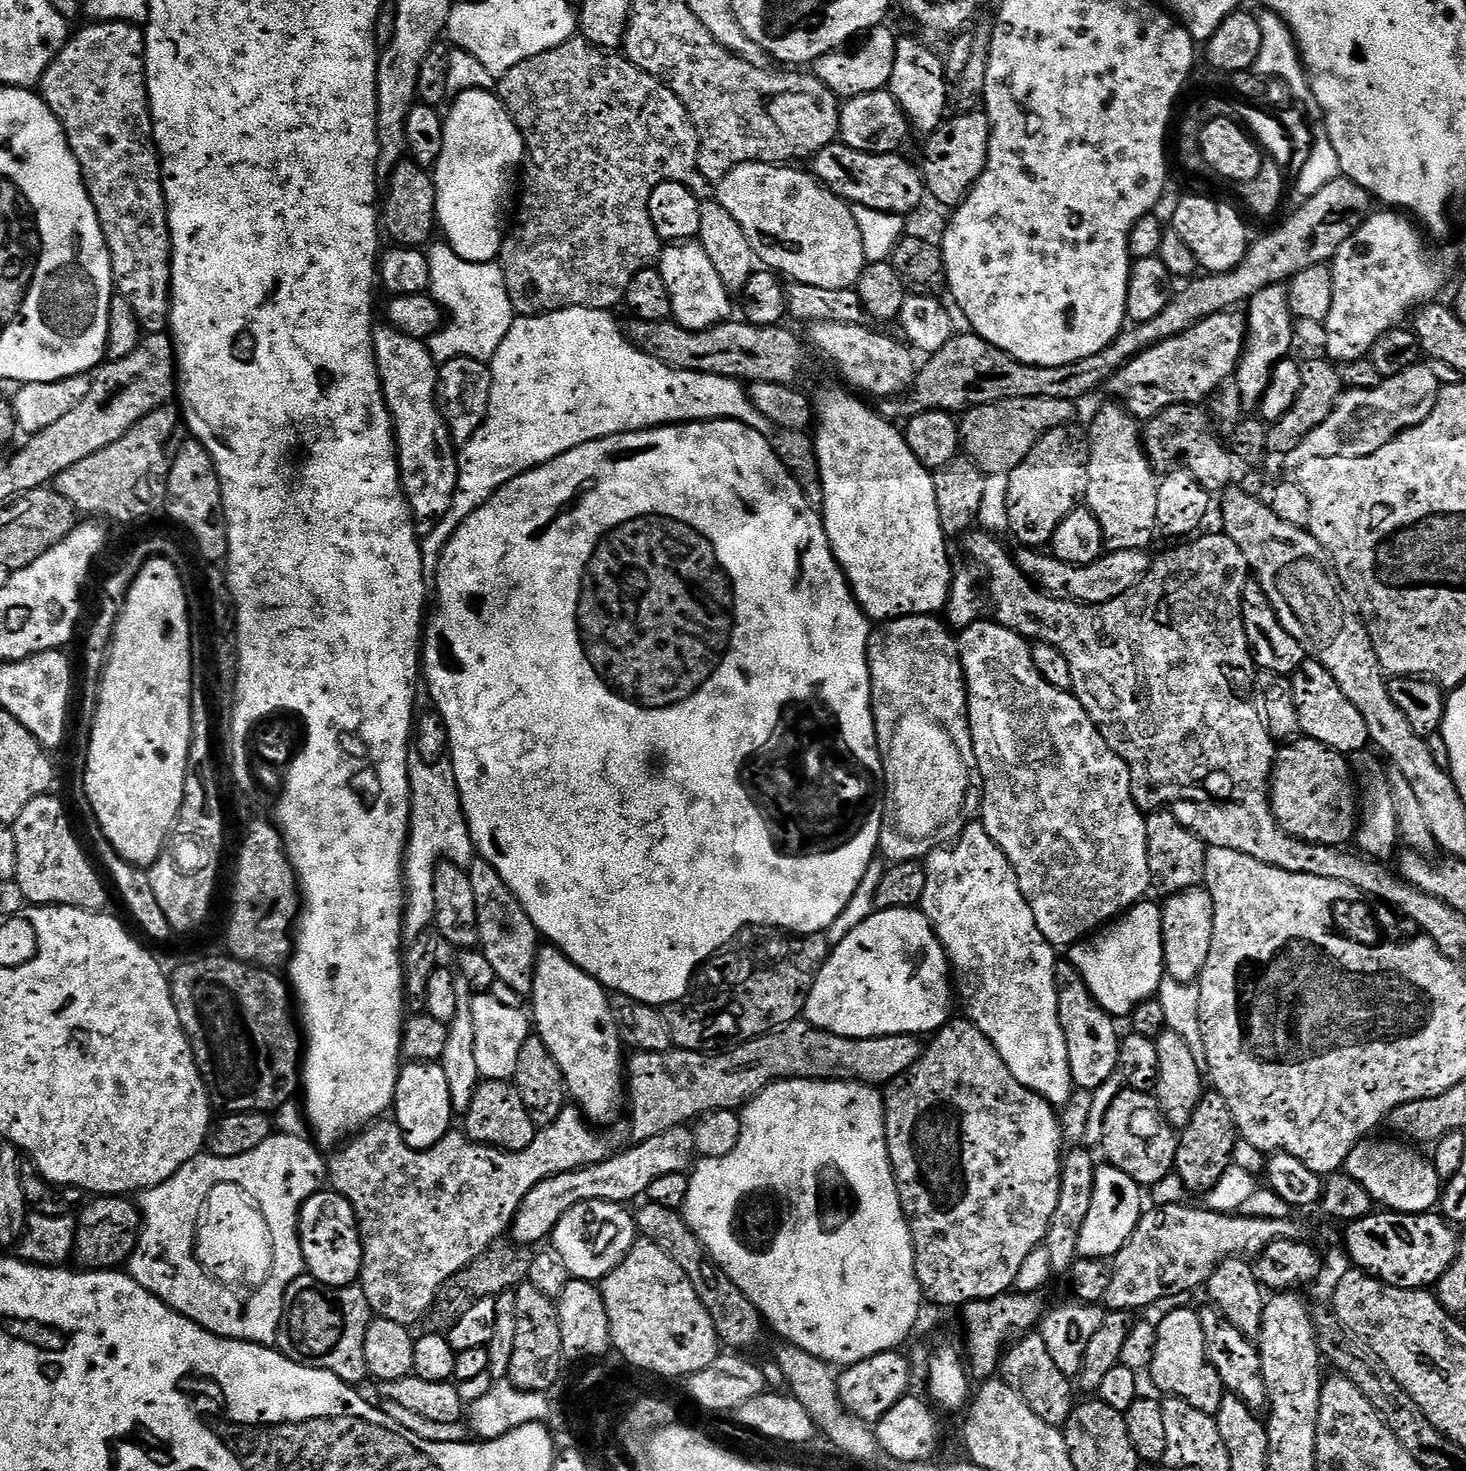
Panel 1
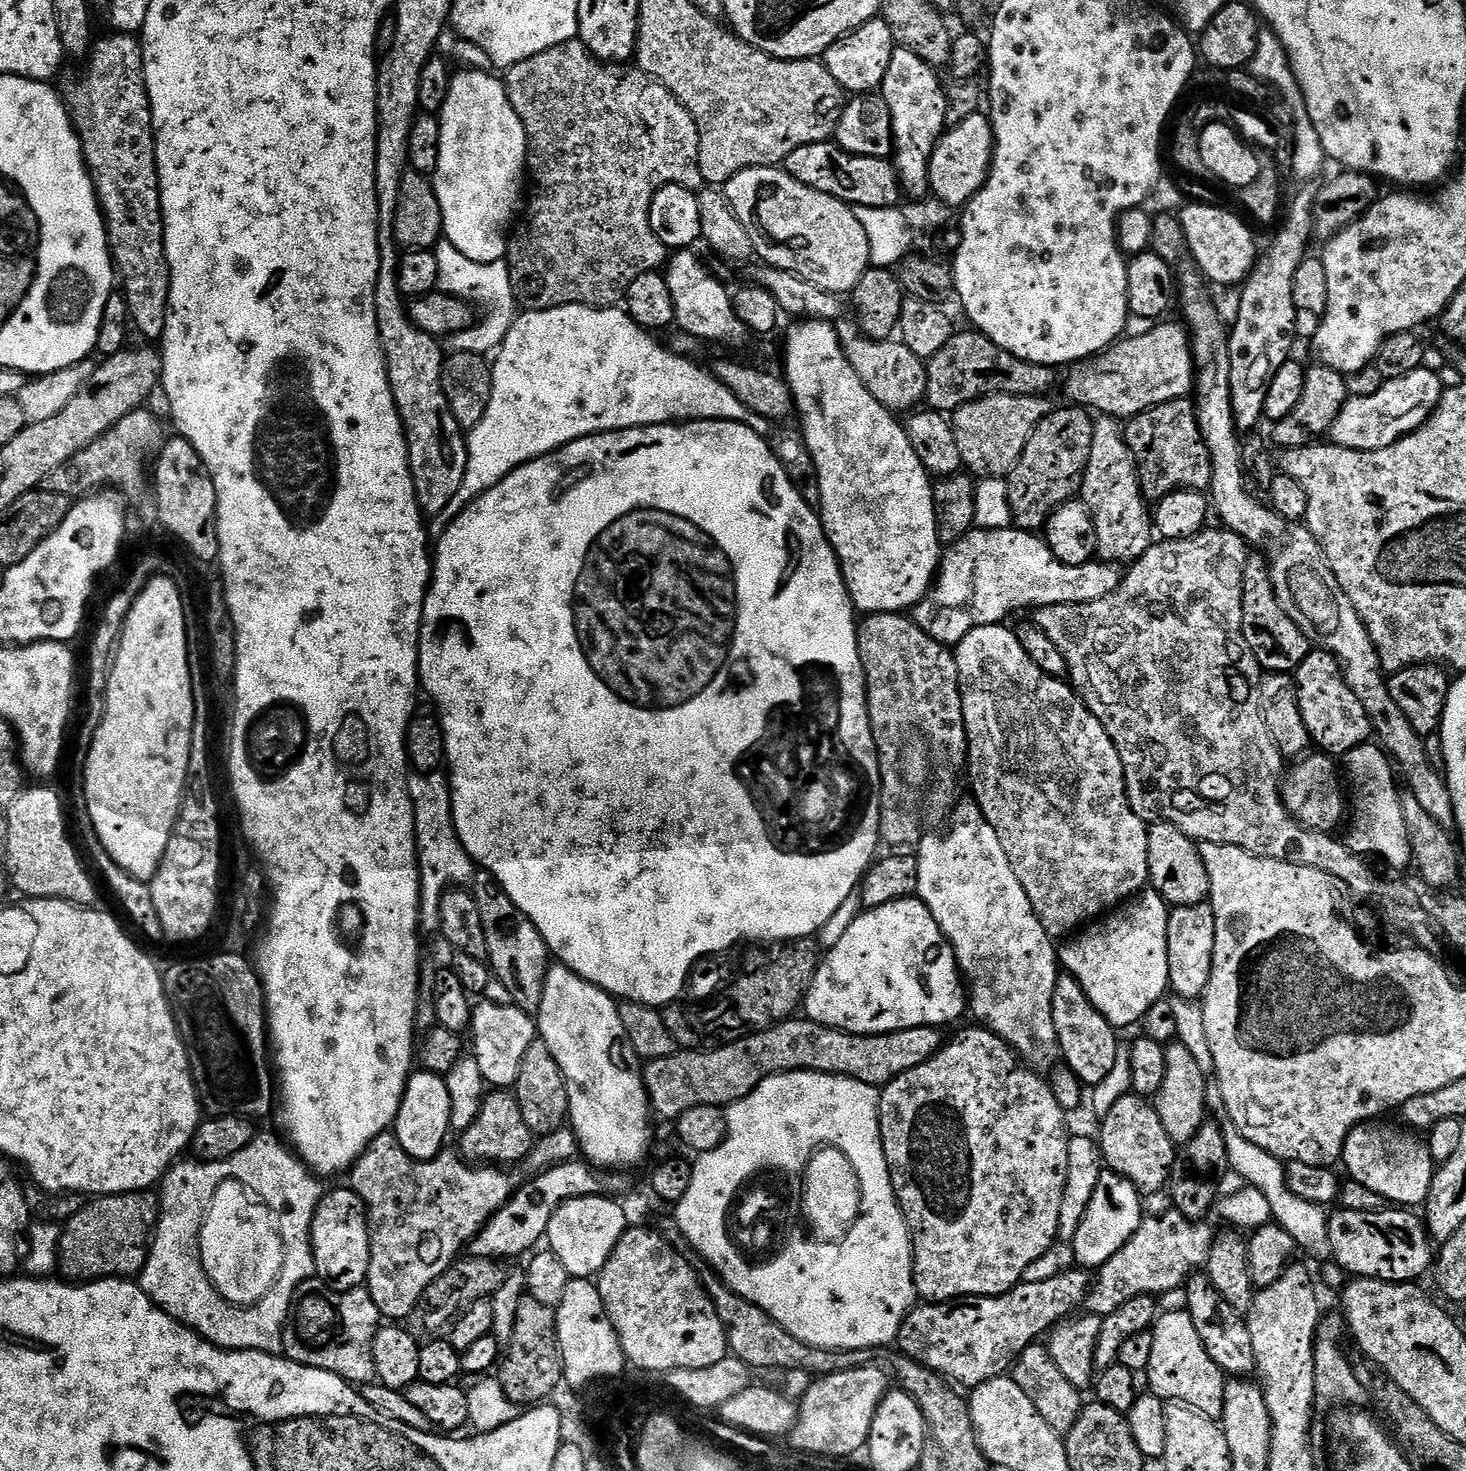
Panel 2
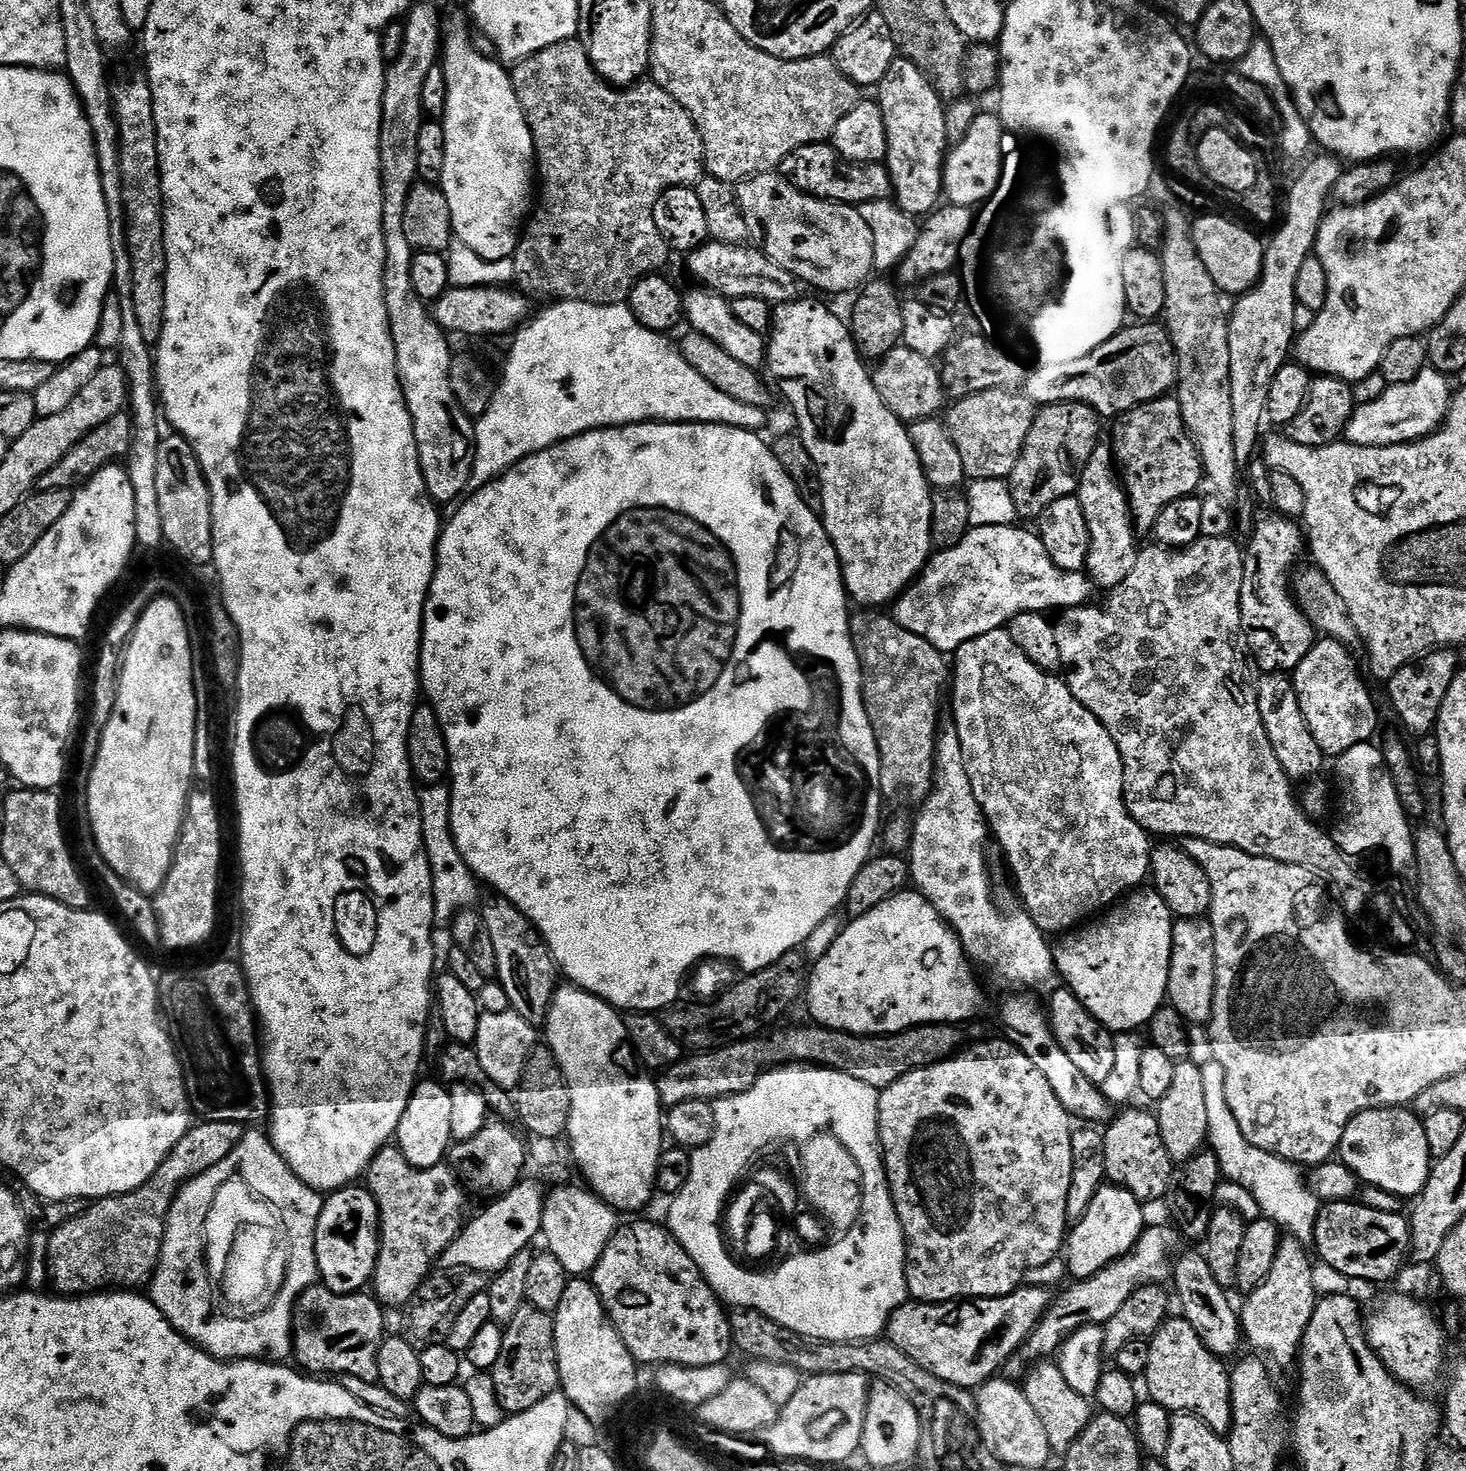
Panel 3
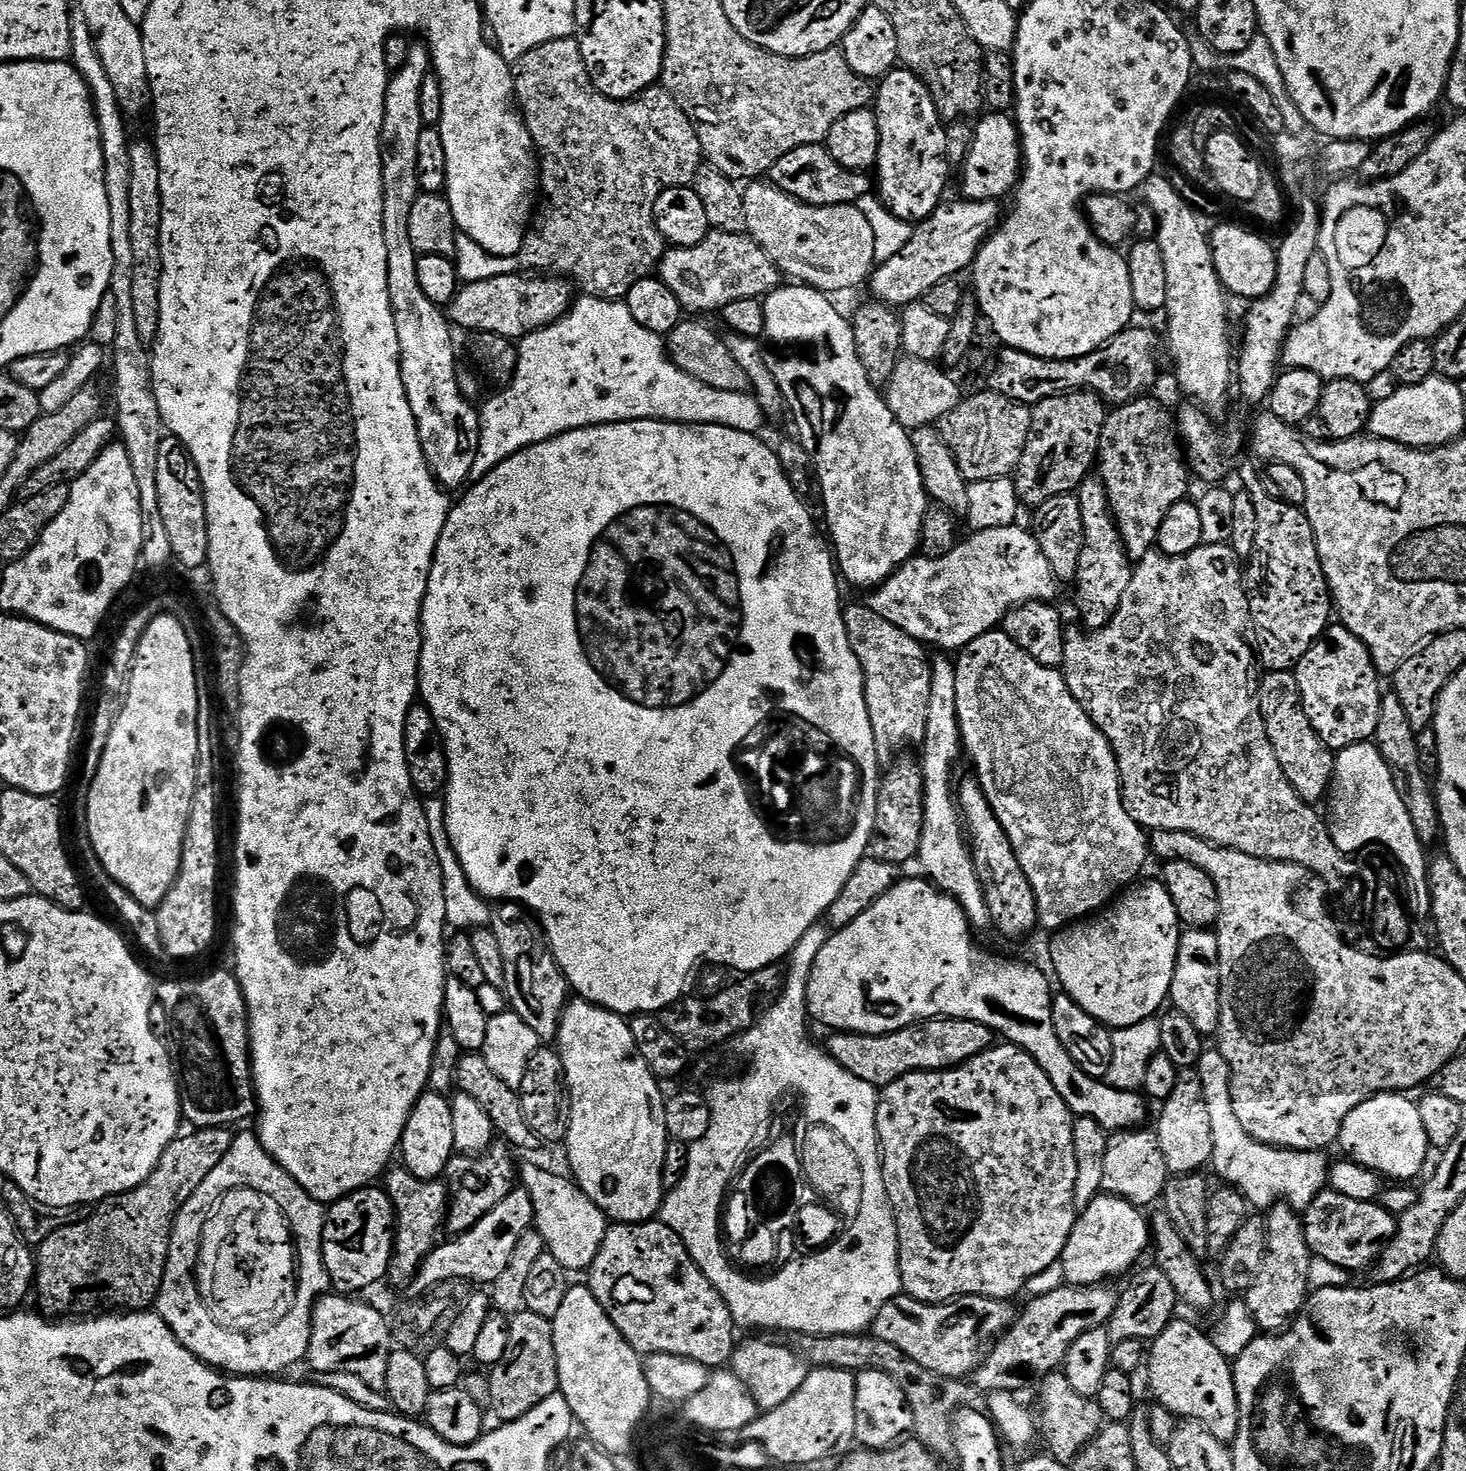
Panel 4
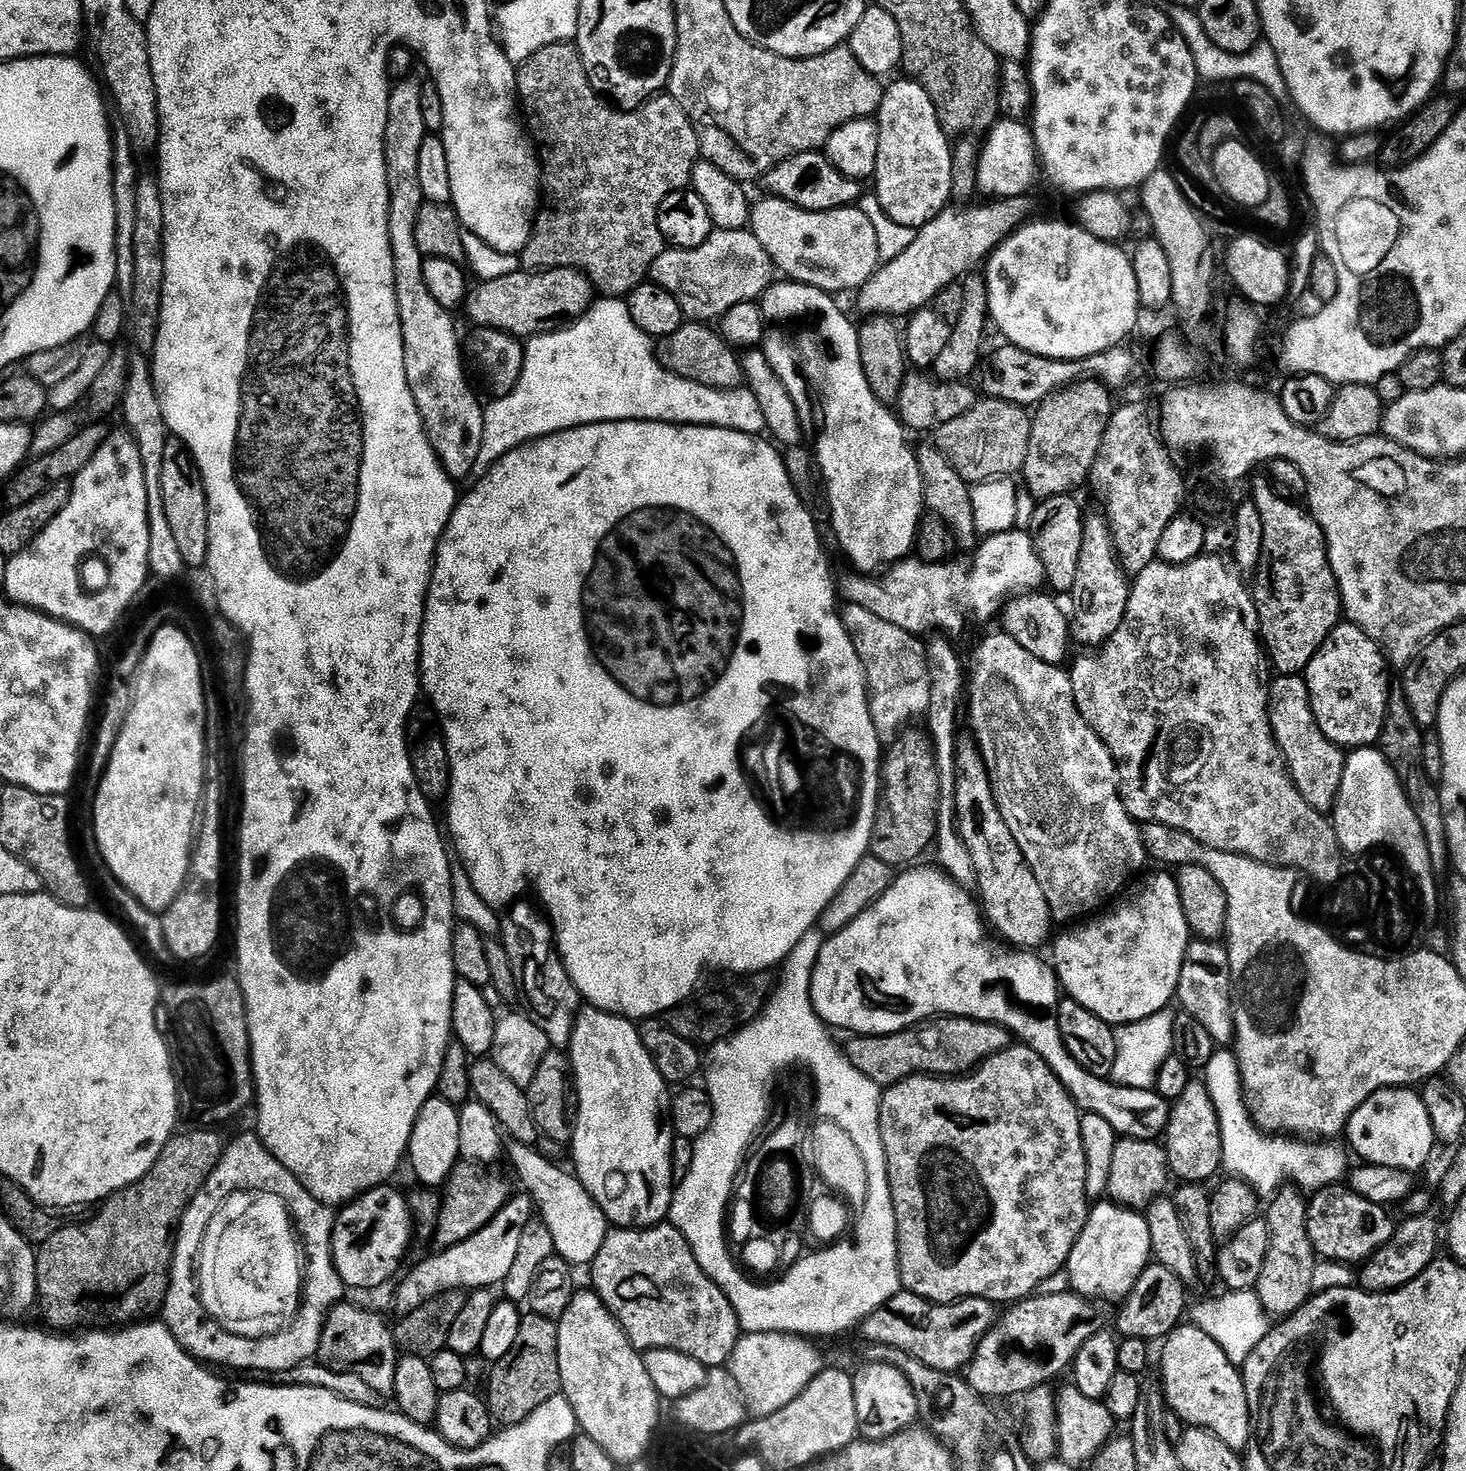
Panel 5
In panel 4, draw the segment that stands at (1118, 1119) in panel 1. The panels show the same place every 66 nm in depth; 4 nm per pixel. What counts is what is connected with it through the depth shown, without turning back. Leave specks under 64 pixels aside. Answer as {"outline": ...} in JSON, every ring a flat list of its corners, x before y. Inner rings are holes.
{"outline":[[1129,1130,1109,1135,1108,1149,1106,1150,1106,1167,1102,1170,1102,1189,1107,1195,1117,1196,1135,1204,1137,1208,1147,1209,1147,1204,1152,1204,1164,1195,1164,1187,1168,1184,1170,1173,1166,1166,1166,1158,1162,1158,1160,1143,1156,1141,1156,1133,1152,1130]]}

